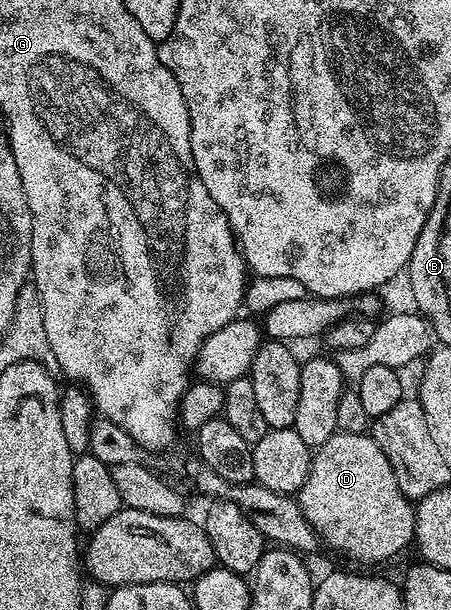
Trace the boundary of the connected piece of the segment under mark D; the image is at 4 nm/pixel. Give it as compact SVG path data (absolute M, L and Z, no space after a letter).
M340 431L333 433L331 439L327 439L327 443L316 446L315 452L312 454L309 462L309 474L305 481L300 482L301 490L295 493L295 500L301 506L301 511L307 519L307 523L317 533L320 540L325 545L329 544L331 548L338 549L345 557L350 557L353 561L389 561L396 553L401 553L405 548L414 544L413 528L415 527L414 506L409 498L403 495L403 491L399 491L399 483L395 483L395 471L391 467L391 463L387 459L387 455L383 455L383 451L375 443L375 439L368 432L363 433L342 433Z

